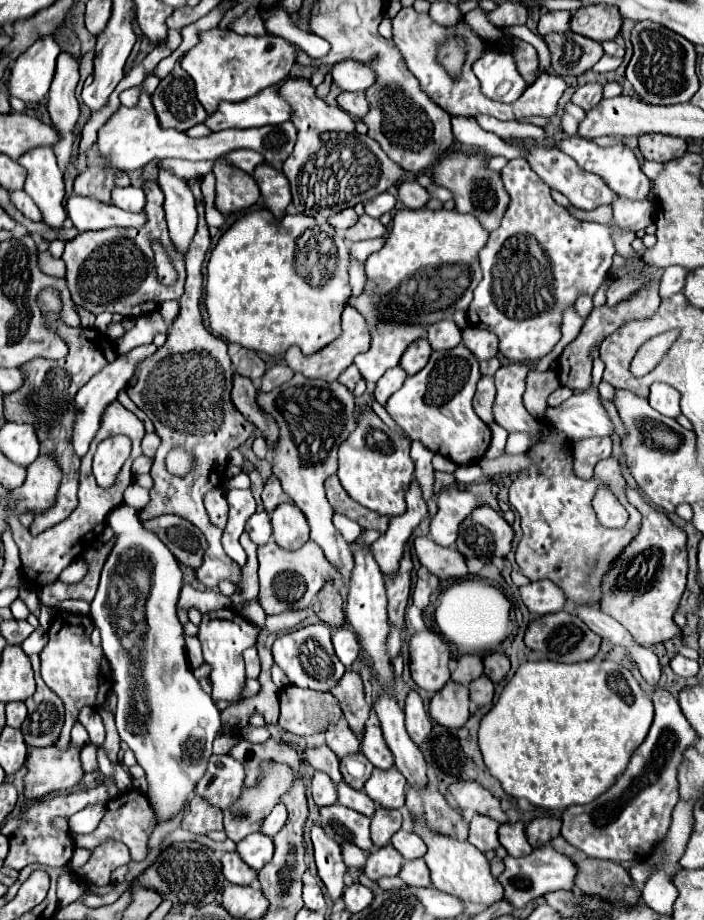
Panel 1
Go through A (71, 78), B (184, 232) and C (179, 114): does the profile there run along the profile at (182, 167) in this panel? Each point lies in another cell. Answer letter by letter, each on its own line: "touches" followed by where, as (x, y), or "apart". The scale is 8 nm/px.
A: apart
B: touches (174, 175)
C: apart

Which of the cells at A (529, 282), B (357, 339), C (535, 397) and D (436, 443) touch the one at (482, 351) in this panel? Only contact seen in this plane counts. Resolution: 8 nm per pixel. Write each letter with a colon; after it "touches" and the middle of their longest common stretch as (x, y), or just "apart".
A: touches (491, 331)
B: apart
C: apart
D: touches (470, 350)

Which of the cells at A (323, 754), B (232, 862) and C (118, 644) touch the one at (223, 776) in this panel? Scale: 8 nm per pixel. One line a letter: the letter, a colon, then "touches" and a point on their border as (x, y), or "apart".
A: apart
B: apart
C: touches (204, 773)

